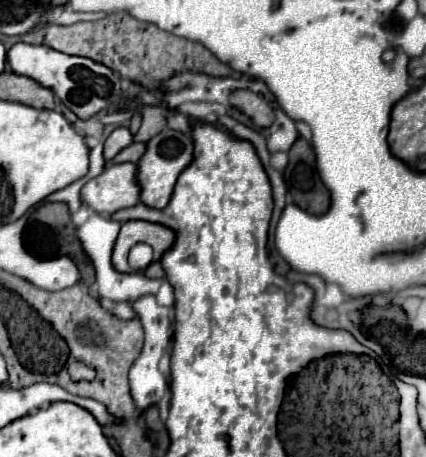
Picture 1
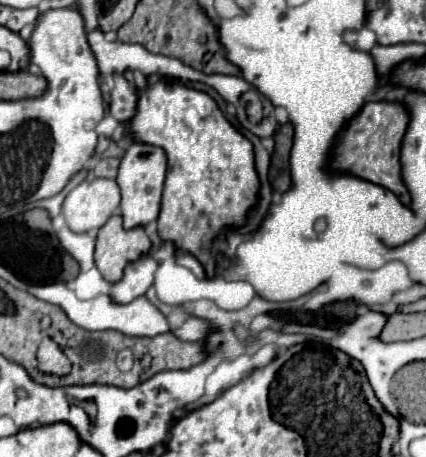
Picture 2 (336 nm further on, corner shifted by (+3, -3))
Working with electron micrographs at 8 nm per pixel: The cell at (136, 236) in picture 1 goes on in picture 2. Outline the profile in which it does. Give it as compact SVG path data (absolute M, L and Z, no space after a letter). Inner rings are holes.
M115 214L115 216L111 216L111 218L105 222L105 226L101 226L99 232L97 232L95 266L99 268L101 276L103 276L107 282L115 282L115 280L121 280L123 268L125 268L131 260L137 260L141 254L149 252L149 248L151 248L151 240L147 238L145 230L143 230L143 228L123 230L123 226L121 226L121 216Z

